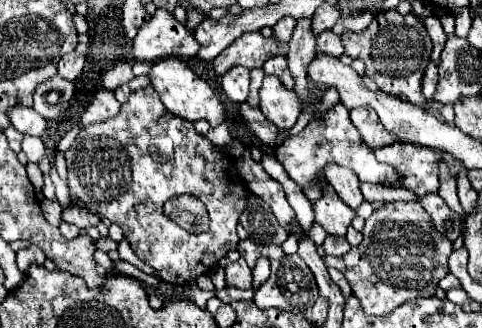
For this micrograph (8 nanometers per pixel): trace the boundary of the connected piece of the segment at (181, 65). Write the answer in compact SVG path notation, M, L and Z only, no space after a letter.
M162 59L160 63L154 63L150 73L150 85L160 95L160 101L164 103L166 111L170 111L176 117L182 117L186 121L198 121L206 119L210 125L218 125L226 121L226 105L222 103L220 95L204 81L200 79L182 59Z

